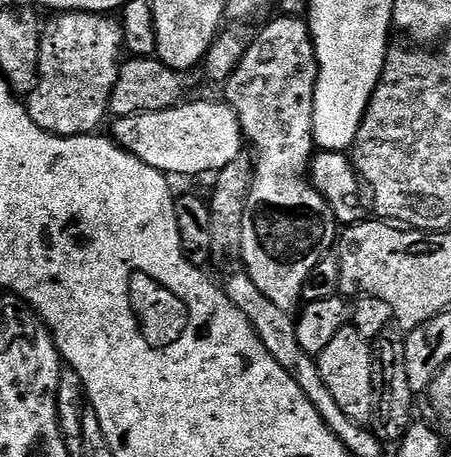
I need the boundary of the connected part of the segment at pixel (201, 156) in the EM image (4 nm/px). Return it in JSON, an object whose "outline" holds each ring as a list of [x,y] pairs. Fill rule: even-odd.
{"outline":[[[197,100],[194,104],[189,103],[182,102],[177,107],[167,110],[118,116],[112,121],[114,123],[113,132],[111,131],[112,139],[116,140],[120,148],[125,148],[131,154],[135,154],[139,162],[147,162],[147,166],[164,172],[170,177],[201,176],[204,172],[216,174],[223,166],[227,166],[227,162],[239,158],[239,154],[243,151],[246,138],[241,132],[241,122],[230,104],[224,102],[208,104],[205,100]]]}

